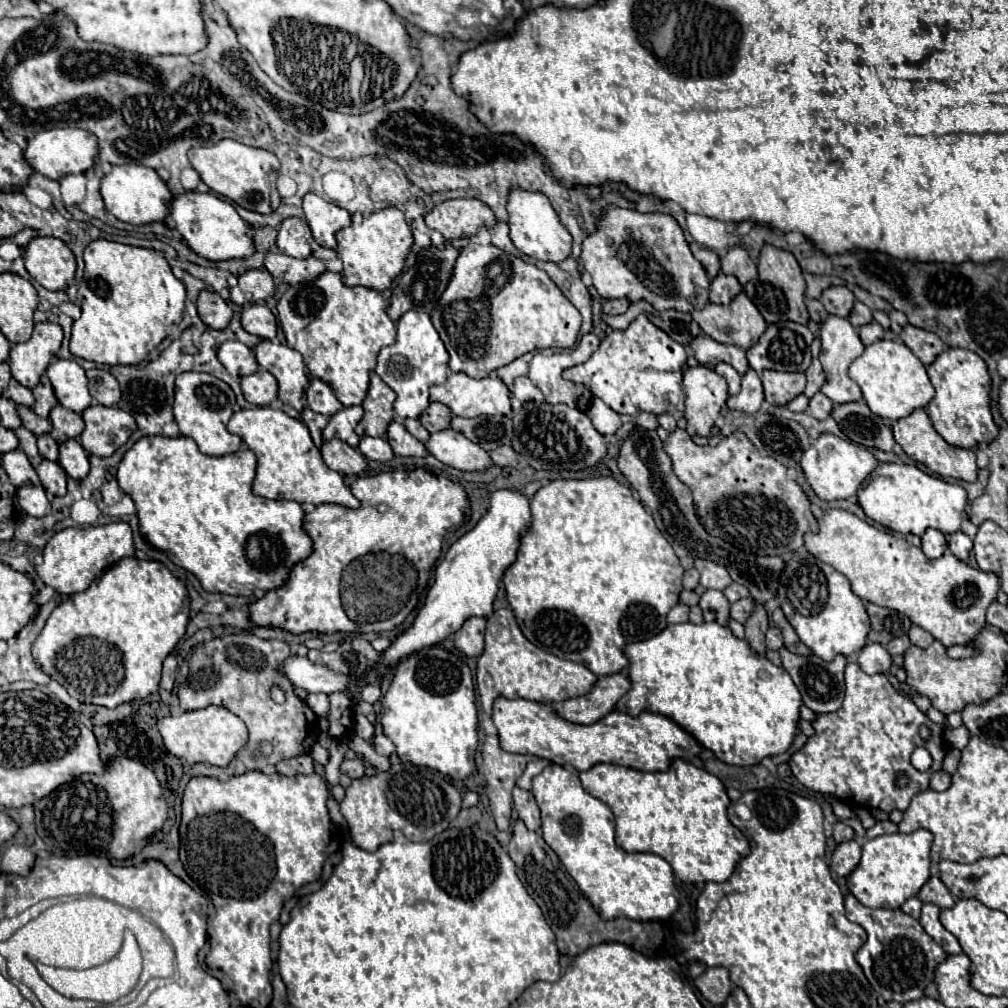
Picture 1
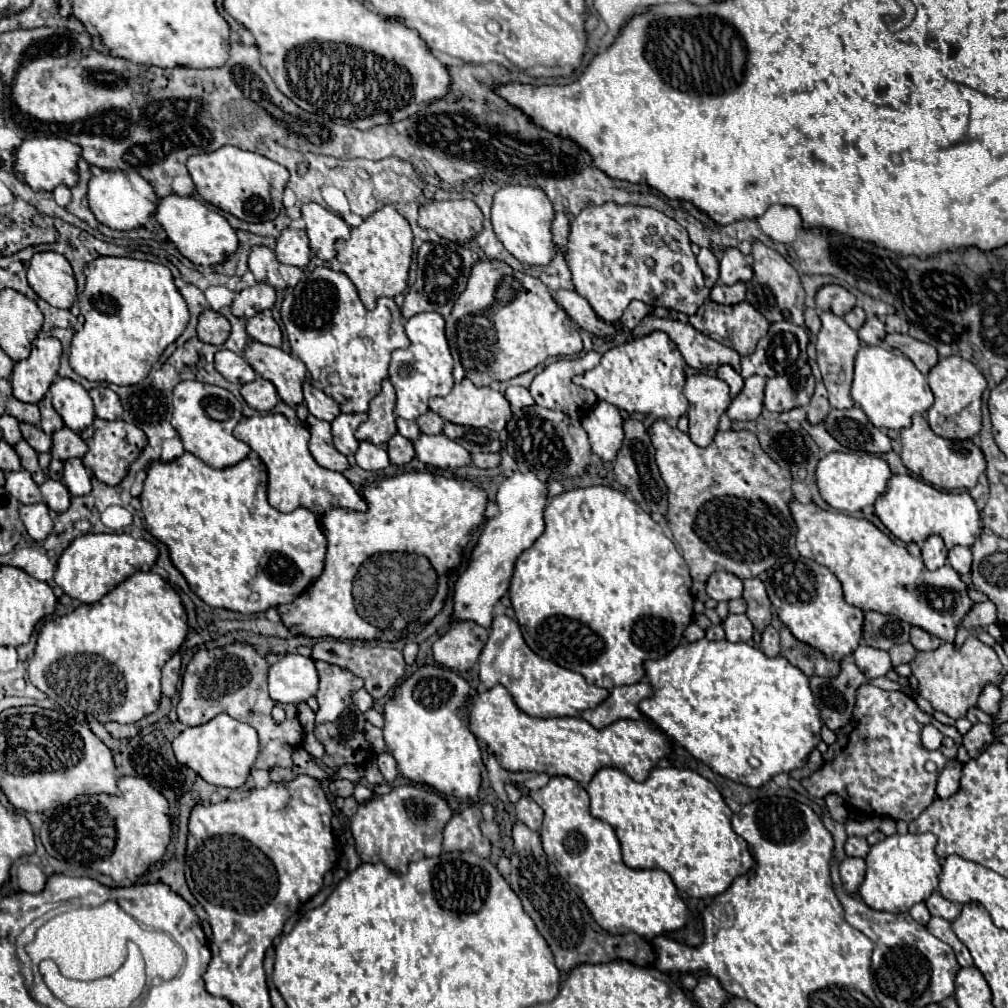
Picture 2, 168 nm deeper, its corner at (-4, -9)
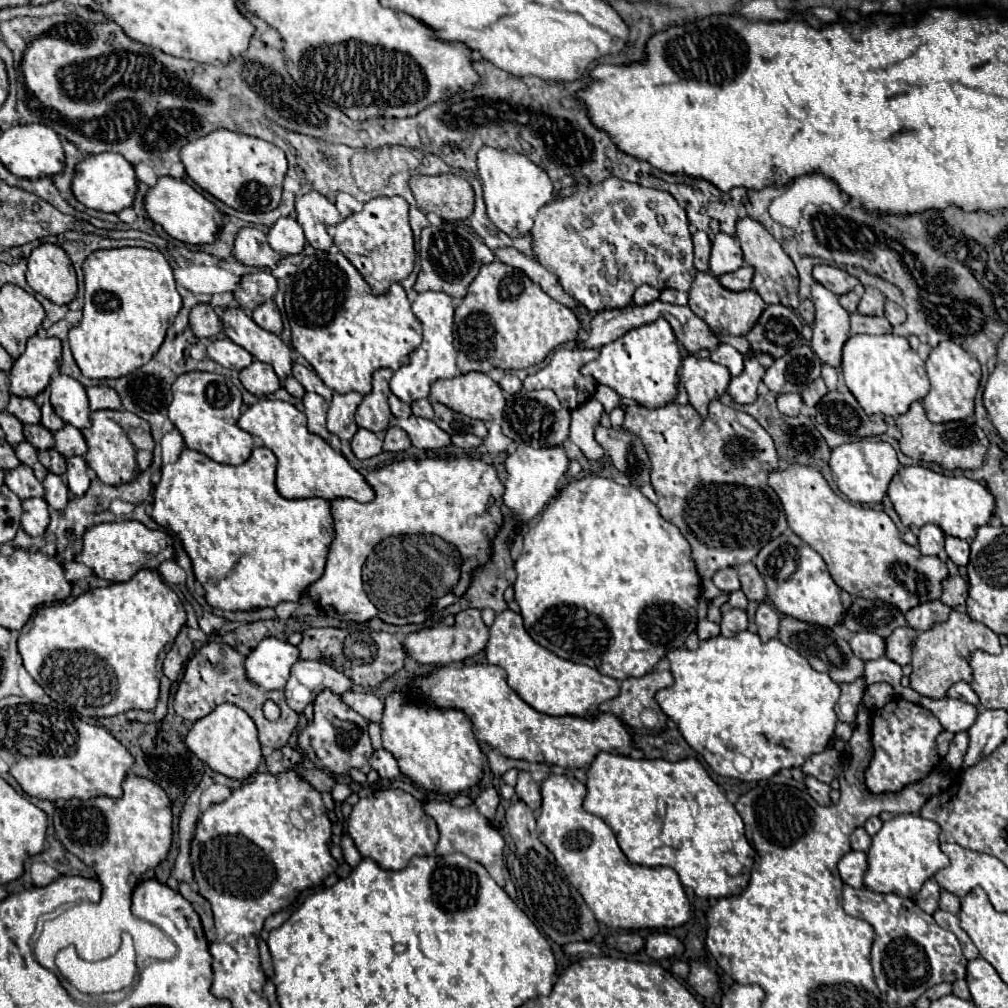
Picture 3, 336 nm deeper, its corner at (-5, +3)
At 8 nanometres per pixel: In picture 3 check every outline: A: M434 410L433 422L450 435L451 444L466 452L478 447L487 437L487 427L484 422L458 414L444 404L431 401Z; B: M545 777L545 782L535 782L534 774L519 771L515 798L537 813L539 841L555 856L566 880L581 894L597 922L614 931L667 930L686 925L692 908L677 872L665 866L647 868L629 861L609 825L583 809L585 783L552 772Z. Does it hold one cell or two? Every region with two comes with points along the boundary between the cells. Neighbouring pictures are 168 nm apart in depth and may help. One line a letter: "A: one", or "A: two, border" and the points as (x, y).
A: two, border (450, 435), (452, 433), (473, 433), (482, 439)
B: two, border (540, 782), (541, 805), (537, 813)

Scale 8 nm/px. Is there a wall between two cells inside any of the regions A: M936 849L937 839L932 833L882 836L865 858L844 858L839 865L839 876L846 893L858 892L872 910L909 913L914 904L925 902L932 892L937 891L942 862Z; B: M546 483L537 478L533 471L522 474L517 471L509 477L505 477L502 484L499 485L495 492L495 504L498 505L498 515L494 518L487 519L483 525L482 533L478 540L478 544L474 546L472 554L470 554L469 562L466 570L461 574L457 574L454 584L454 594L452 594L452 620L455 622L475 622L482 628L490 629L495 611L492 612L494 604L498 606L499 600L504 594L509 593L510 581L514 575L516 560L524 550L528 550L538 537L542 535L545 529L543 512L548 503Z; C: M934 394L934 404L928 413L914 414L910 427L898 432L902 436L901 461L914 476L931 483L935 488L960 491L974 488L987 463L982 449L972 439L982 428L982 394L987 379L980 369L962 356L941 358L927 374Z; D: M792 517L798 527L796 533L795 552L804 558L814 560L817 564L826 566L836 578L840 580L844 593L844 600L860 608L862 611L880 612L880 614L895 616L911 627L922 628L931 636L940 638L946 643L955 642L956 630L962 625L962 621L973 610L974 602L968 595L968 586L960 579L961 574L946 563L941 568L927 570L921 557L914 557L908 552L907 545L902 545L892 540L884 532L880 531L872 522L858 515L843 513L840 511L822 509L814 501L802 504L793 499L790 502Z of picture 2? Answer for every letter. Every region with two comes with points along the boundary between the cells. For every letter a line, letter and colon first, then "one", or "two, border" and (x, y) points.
A: two, border (865, 858), (866, 868), (864, 877), (857, 891)
B: one
C: two, border (925, 415), (929, 427), (938, 435), (949, 439), (971, 439)
D: one

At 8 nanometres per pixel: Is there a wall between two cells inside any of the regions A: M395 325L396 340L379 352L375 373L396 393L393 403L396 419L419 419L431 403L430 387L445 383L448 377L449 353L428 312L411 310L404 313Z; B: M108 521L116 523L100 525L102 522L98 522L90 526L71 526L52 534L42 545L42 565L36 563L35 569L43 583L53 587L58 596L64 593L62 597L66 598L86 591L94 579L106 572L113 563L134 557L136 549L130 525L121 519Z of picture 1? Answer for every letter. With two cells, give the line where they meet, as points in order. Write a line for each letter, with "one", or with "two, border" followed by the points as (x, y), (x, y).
A: one
B: one

